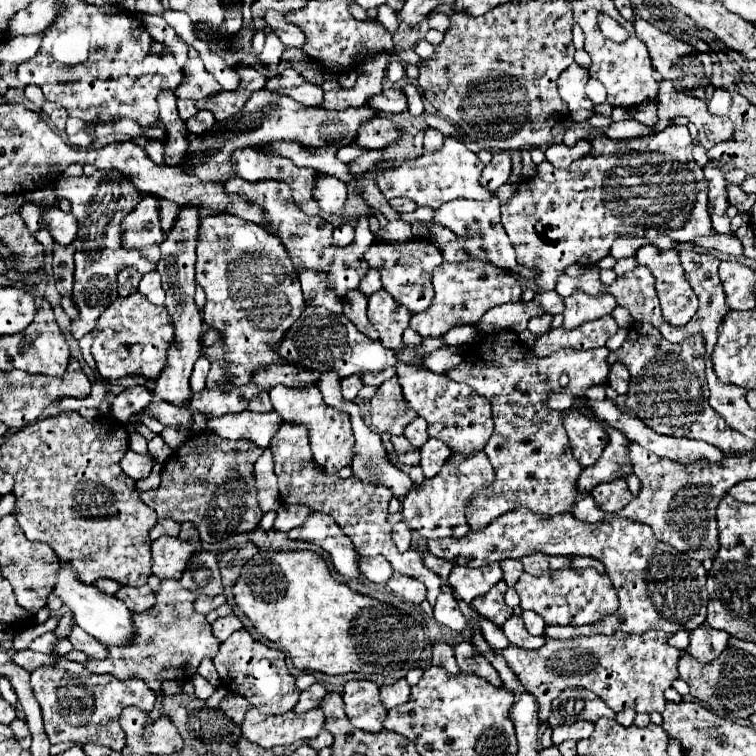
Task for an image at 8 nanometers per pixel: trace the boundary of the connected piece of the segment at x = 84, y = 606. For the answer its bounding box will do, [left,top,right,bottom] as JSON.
[56,563,136,645]

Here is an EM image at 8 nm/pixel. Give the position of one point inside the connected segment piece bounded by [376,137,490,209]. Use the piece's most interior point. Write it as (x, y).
(435, 178)

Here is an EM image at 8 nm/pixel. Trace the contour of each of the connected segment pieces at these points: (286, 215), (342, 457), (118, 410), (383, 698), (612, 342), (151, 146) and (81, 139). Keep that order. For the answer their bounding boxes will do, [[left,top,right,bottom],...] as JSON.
[[226,179,374,297],[268,385,354,473],[112,385,152,423],[380,679,410,709],[604,329,628,351],[144,141,164,163],[68,129,92,149]]

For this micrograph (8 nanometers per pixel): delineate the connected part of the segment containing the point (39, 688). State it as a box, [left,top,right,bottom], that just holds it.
[32,657,156,751]

